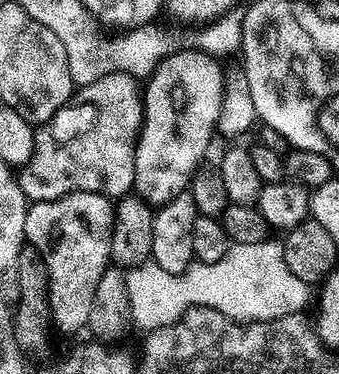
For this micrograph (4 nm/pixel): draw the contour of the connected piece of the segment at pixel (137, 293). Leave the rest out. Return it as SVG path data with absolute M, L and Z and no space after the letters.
M269 238L269 280L265 276L251 272L251 276L245 276L243 272L243 256L230 256L227 252L221 262L213 264L201 264L195 262L188 270L180 276L170 276L165 270L161 270L154 262L134 265L126 273L125 290L129 292L129 302L131 303L131 319L136 325L140 324L143 330L151 327L161 326L163 320L170 320L176 323L175 313L180 309L187 312L192 308L212 308L215 312L220 312L223 316L228 316L231 322L236 325L244 326L255 323L256 320L279 320L282 316L291 316L302 313L303 307L307 304L307 299L312 299L312 289L289 266L285 266L283 257L283 246L278 239Z

